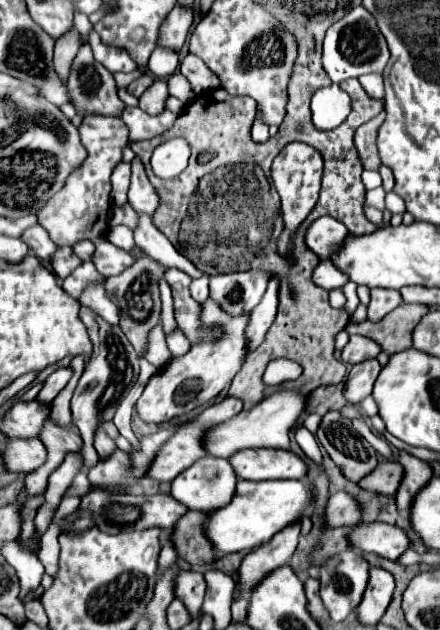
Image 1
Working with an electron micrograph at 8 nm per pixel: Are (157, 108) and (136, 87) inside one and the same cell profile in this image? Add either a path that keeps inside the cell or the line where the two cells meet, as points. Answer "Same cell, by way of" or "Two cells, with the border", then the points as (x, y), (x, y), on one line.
Two cells, with the border (139, 98), (153, 84), (155, 78)

